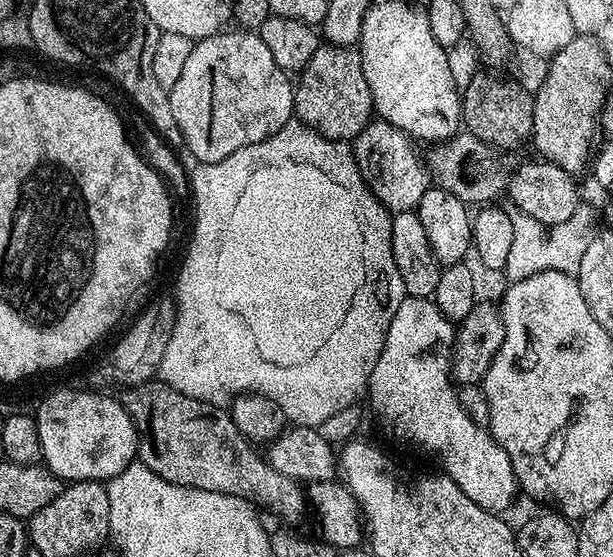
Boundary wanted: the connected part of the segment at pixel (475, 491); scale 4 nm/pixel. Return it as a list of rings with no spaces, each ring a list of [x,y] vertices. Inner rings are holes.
[[[404,296],[401,306],[397,306],[397,314],[393,314],[393,322],[389,322],[385,346],[381,350],[381,358],[377,358],[377,366],[373,366],[373,374],[367,383],[366,395],[367,398],[370,398],[371,406],[387,433],[403,442],[409,442],[411,445],[425,452],[435,454],[439,458],[439,462],[442,466],[442,468],[440,468],[442,473],[449,476],[453,482],[456,482],[457,486],[460,486],[467,498],[472,499],[473,502],[477,503],[477,506],[481,506],[481,508],[485,509],[487,512],[501,514],[512,504],[515,494],[516,496],[518,495],[519,487],[516,482],[516,476],[513,474],[512,463],[509,461],[509,454],[505,453],[504,448],[491,437],[491,433],[486,427],[483,427],[476,423],[475,420],[469,418],[468,412],[460,406],[457,388],[453,383],[453,377],[451,375],[451,353],[455,351],[456,331],[456,325],[450,322],[445,314],[438,309],[433,299],[426,296]]]

